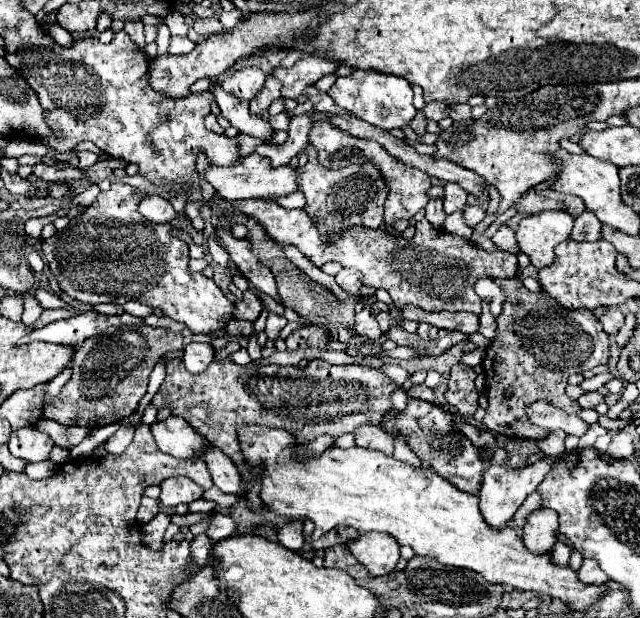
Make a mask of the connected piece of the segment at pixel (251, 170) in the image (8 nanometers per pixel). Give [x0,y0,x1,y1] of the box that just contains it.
[205,155,299,201]

